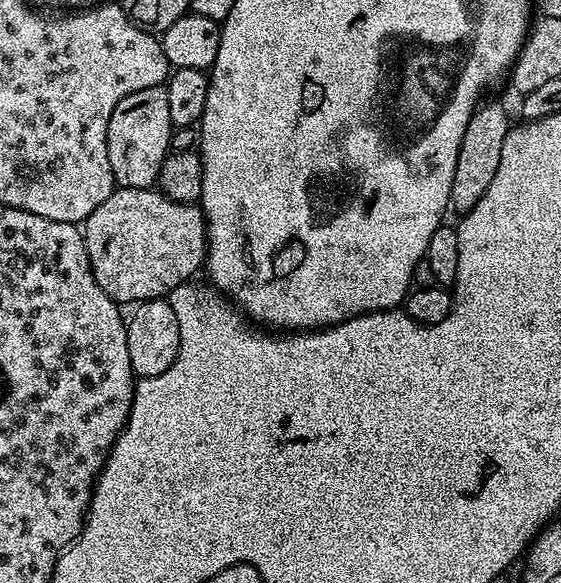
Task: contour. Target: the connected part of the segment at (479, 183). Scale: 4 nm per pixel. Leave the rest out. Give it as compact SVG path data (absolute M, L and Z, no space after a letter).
M488 102L476 107L471 120L467 122L463 133L462 144L459 146L458 163L454 170L454 181L451 184L451 207L460 214L468 213L490 188L495 173L498 172L499 161L502 158L502 144L510 129L510 121L500 102Z

